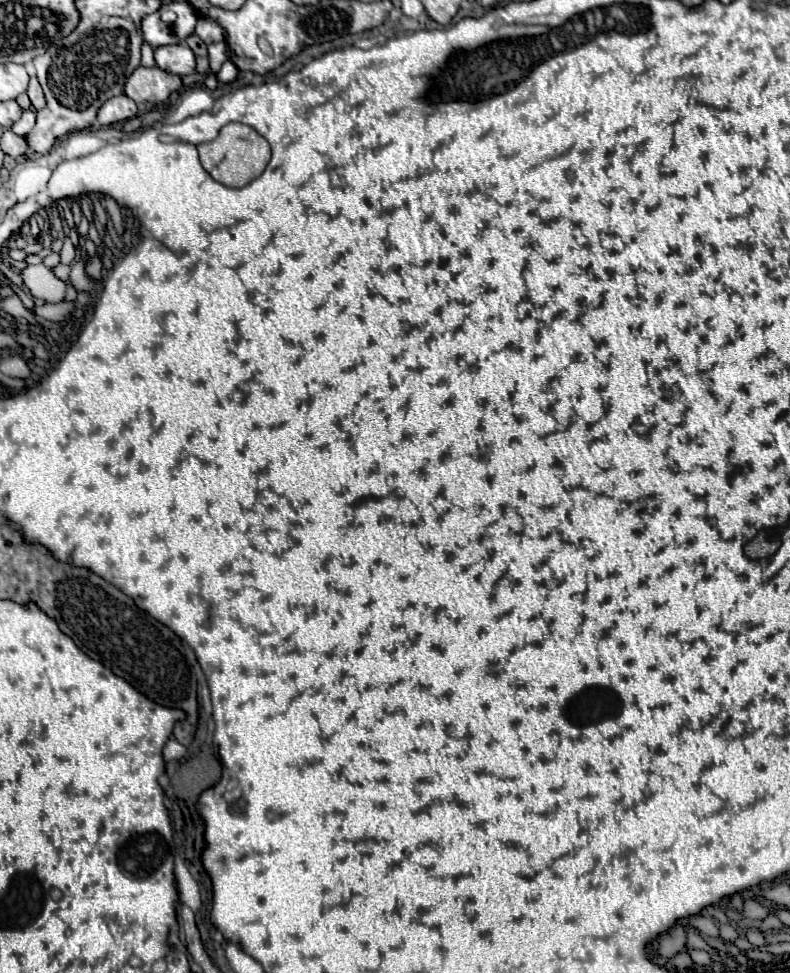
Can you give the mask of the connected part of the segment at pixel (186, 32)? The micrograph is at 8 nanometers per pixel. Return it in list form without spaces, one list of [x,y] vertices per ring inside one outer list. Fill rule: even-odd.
[[[168,2],[158,12],[148,14],[142,18],[142,38],[152,46],[170,46],[170,44],[184,44],[184,40],[194,32],[196,26],[196,12],[188,2]],[[162,12],[174,12],[176,20],[172,24],[162,20]]]

